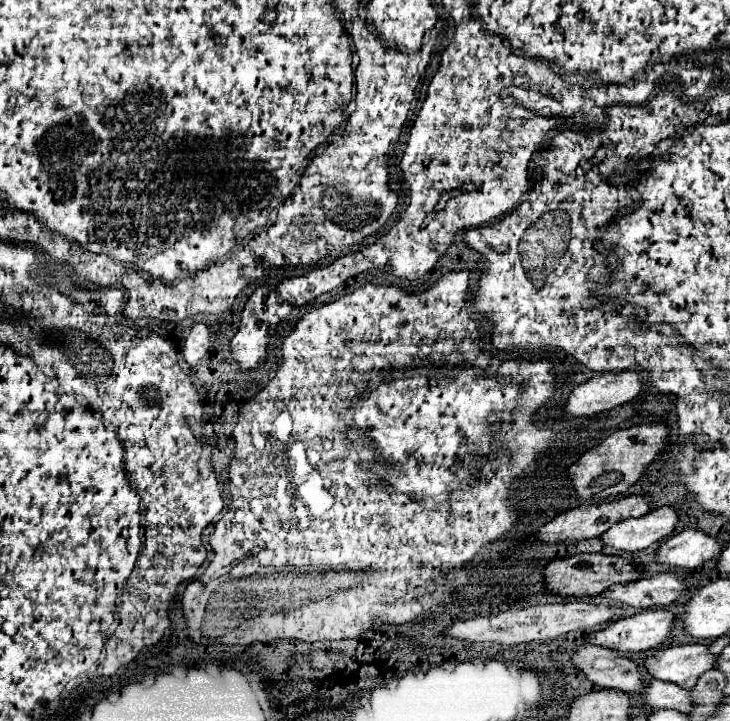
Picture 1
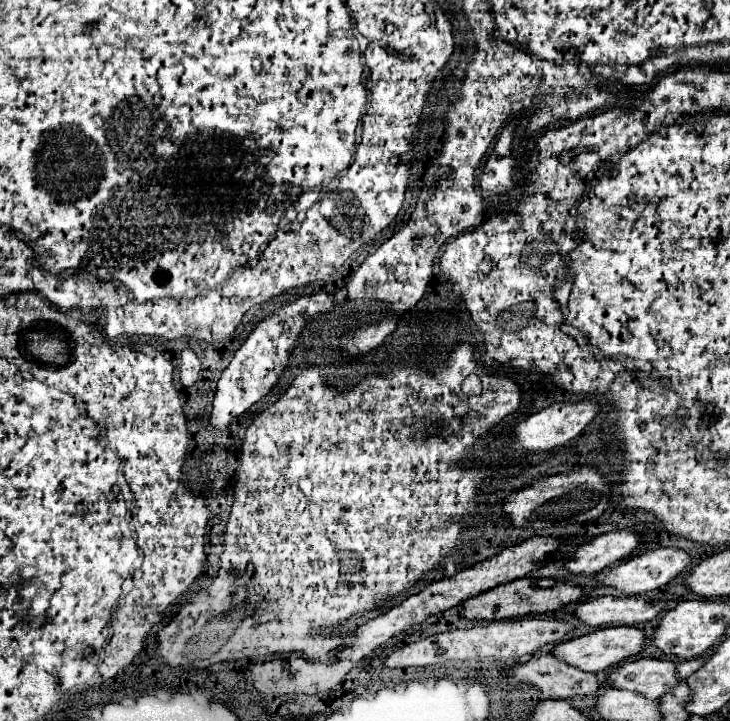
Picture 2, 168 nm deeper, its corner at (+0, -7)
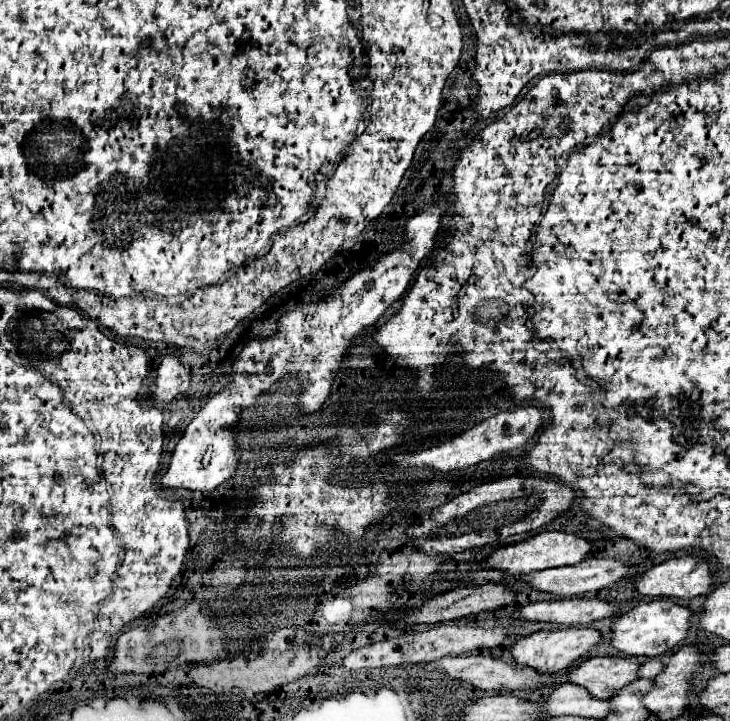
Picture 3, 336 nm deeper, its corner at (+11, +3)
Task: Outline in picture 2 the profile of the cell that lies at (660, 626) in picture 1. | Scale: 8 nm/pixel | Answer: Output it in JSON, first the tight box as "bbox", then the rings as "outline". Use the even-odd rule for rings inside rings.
{"bbox":[549,626,643,672],"outline":[[[615,626],[615,628],[601,628],[591,634],[561,642],[549,654],[583,672],[601,672],[605,668],[625,662],[629,656],[635,656],[641,650],[641,646],[643,646],[643,630],[635,626]]]}

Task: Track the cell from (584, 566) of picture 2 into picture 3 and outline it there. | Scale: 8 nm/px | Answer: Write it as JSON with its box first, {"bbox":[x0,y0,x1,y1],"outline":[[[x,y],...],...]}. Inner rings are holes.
{"bbox":[486,532,592,574],"outline":[[[542,532],[534,538],[516,542],[516,544],[508,544],[500,550],[496,550],[488,562],[486,568],[498,568],[498,570],[506,570],[510,574],[530,574],[536,570],[546,570],[546,568],[556,568],[556,566],[572,566],[572,564],[580,564],[588,552],[592,550],[592,540],[582,538],[578,534],[570,534],[570,532]]]}

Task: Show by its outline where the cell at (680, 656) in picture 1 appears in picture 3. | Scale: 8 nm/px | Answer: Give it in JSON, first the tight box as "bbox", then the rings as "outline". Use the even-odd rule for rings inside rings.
{"bbox":[568,656,640,698],"outline":[[[594,656],[568,674],[568,680],[580,684],[596,698],[612,698],[620,688],[638,680],[640,664],[628,656]]]}

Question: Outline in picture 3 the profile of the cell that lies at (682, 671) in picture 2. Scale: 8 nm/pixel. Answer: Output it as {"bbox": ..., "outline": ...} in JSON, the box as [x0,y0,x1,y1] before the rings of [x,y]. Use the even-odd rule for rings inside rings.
{"bbox":[640,658,664,678],"outline":[[[652,658],[652,660],[648,660],[648,662],[642,664],[640,676],[642,676],[642,678],[654,678],[654,676],[660,674],[662,670],[664,670],[664,662],[658,660],[658,658]]]}

